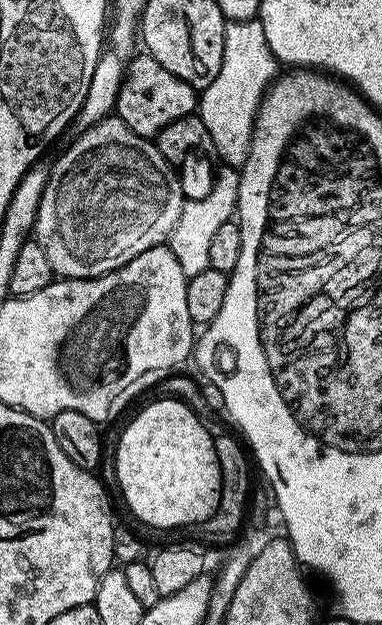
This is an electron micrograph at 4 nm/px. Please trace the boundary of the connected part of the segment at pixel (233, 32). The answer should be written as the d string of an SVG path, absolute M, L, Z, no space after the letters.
M259 17L225 22L222 69L218 69L218 77L198 95L198 114L206 125L206 133L210 133L212 151L220 154L221 164L239 169L248 160L260 100L277 78L276 67L278 61L266 41L266 29L262 29Z

